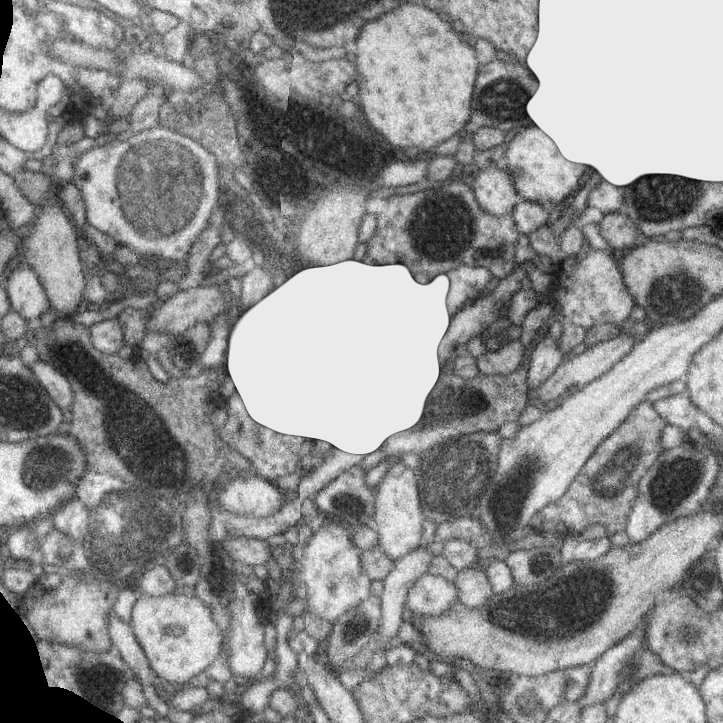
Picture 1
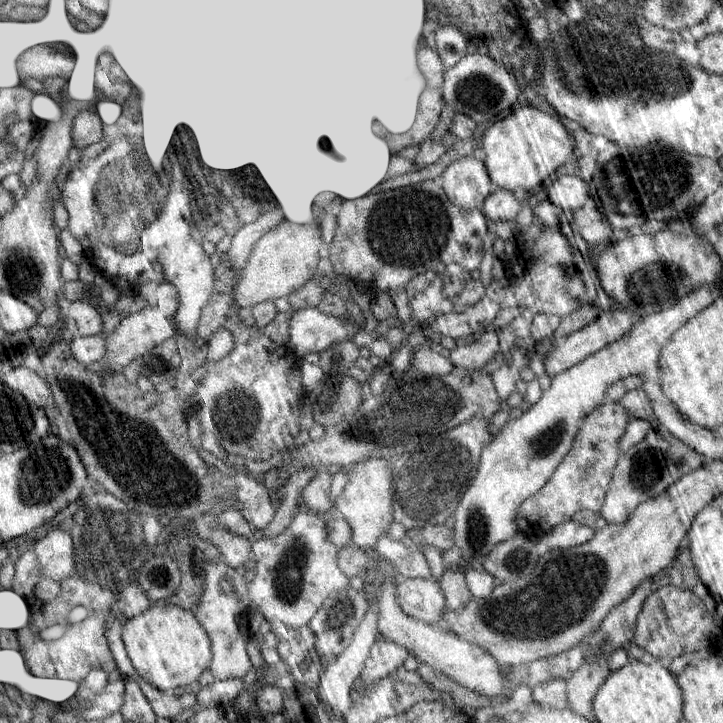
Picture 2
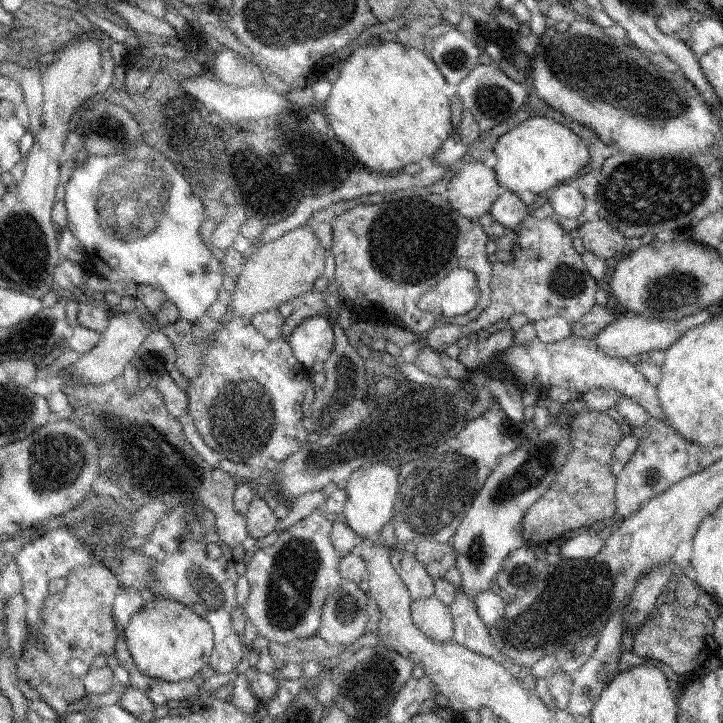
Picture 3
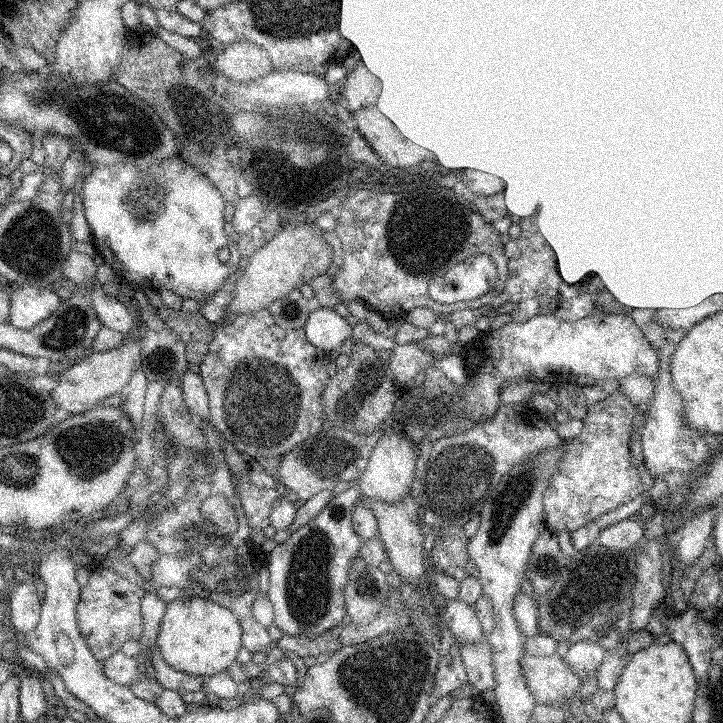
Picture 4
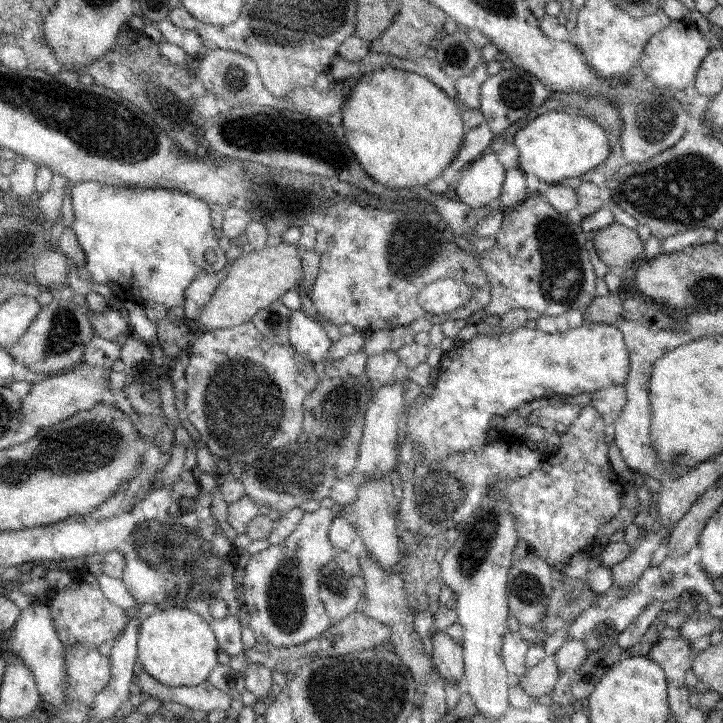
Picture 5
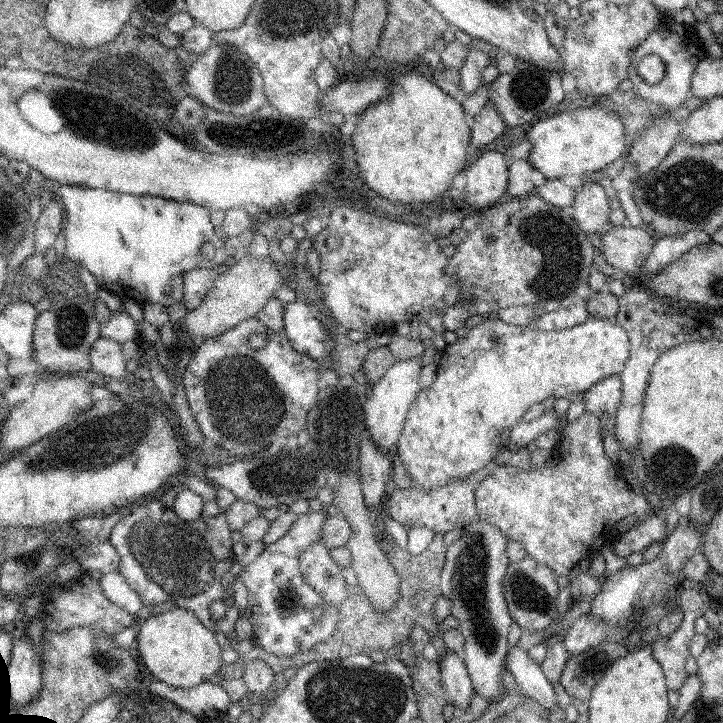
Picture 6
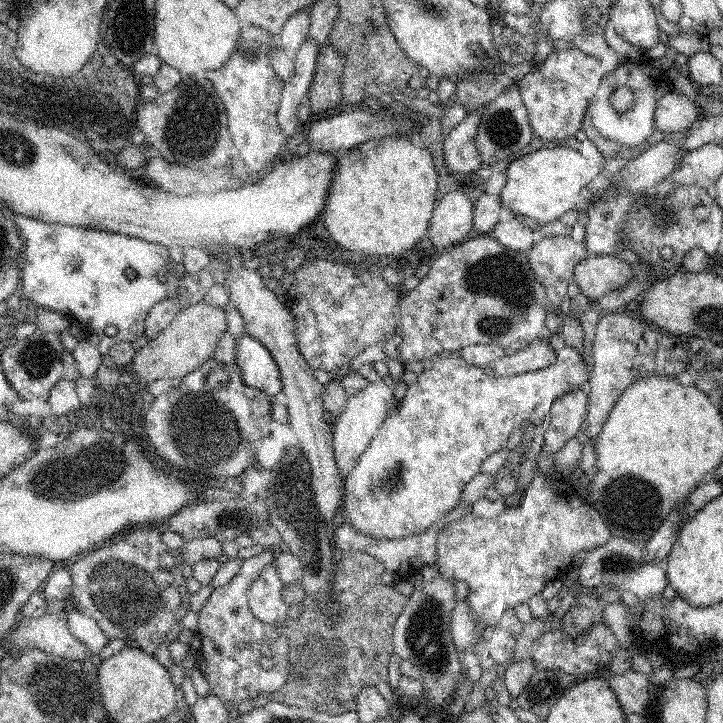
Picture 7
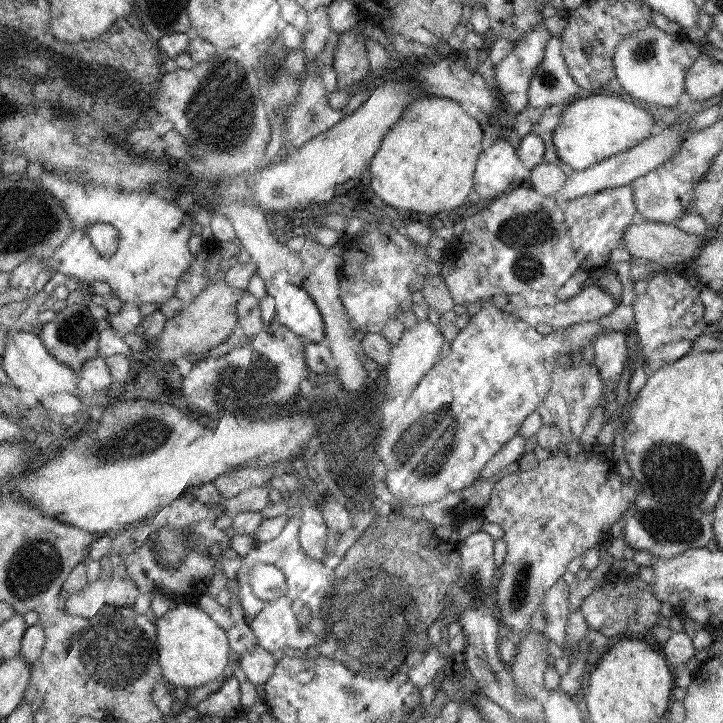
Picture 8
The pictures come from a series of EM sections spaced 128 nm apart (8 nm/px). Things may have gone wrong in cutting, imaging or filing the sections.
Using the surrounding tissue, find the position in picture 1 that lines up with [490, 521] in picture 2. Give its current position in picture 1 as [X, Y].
[512, 526]

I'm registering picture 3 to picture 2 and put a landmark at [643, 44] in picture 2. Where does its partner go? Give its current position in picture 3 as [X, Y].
[646, 53]

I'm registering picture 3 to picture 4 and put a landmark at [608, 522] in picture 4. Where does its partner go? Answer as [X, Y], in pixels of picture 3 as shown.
[587, 539]

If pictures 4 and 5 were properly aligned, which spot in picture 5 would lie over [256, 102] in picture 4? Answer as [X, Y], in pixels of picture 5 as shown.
[244, 111]

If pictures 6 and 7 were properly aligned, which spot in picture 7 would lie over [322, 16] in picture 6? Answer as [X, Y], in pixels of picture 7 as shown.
[288, 55]

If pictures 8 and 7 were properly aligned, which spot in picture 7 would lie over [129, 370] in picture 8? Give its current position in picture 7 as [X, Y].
[94, 397]

